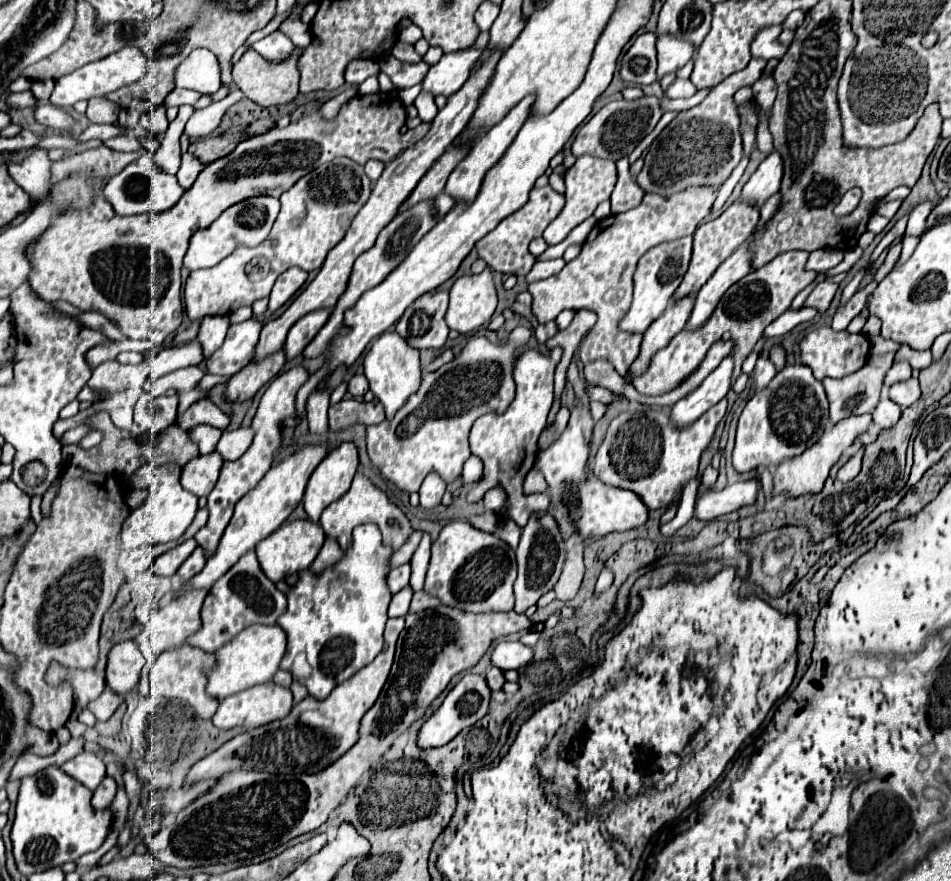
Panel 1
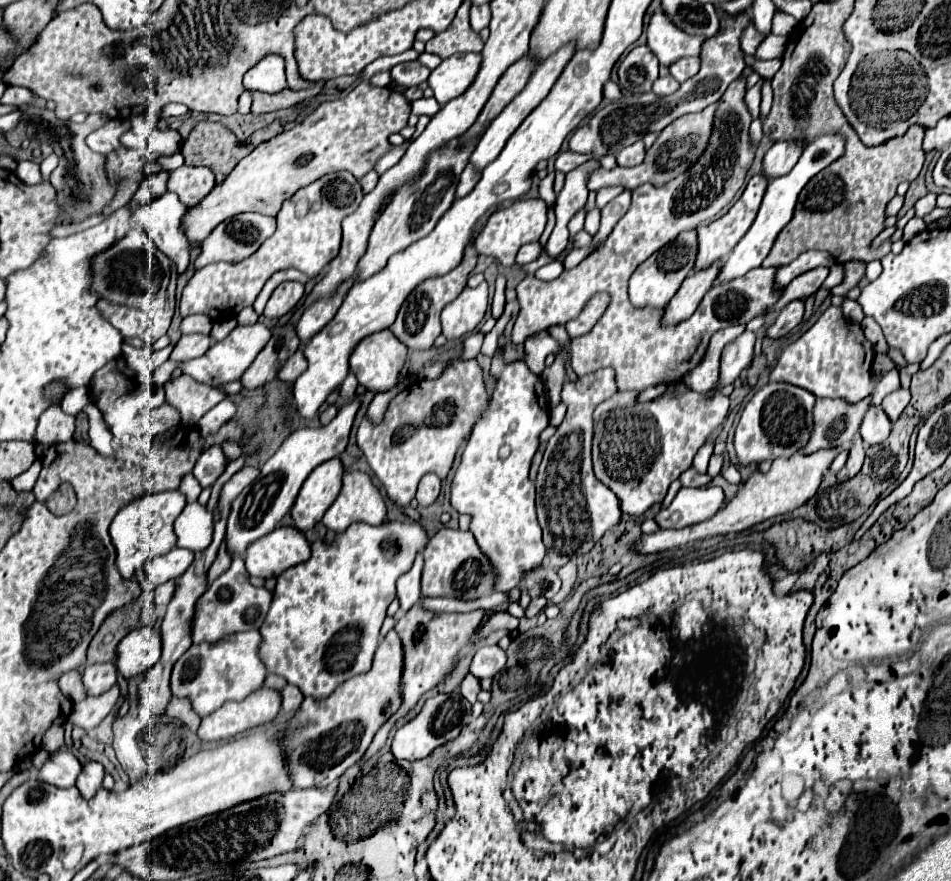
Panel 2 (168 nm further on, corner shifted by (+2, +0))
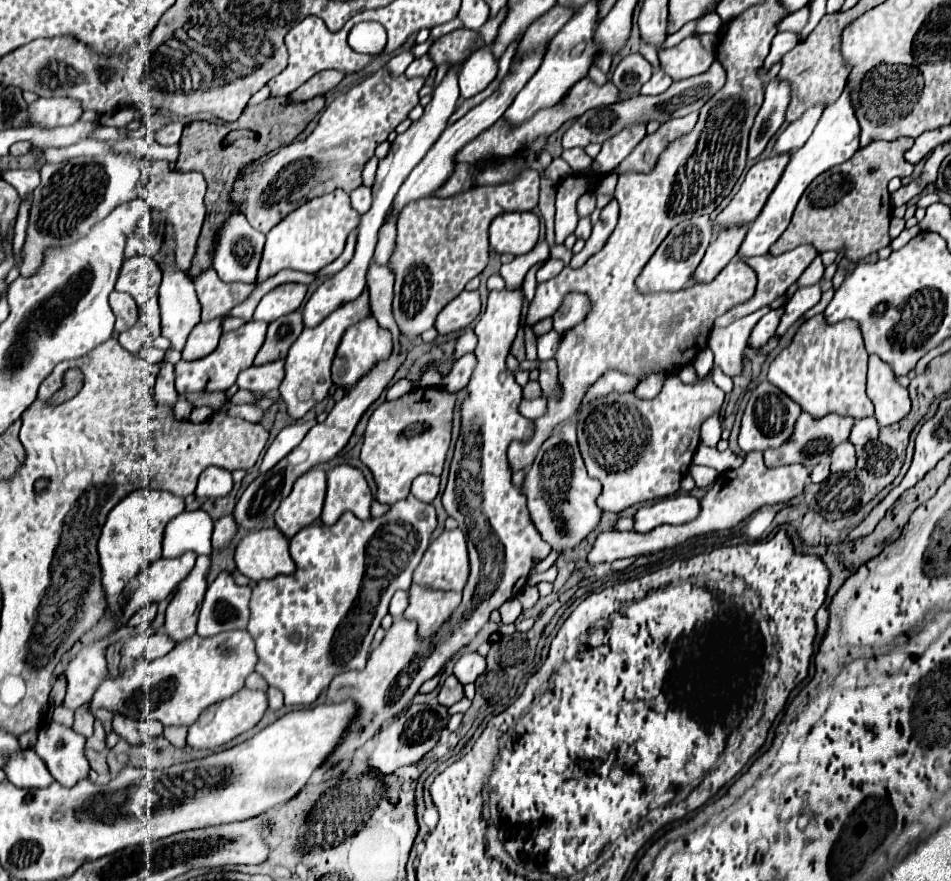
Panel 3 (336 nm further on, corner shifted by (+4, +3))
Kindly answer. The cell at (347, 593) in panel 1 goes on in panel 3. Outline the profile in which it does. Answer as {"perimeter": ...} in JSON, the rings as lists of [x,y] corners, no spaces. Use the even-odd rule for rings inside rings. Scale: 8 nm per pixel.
{"perimeter":[[[407,496],[405,500],[399,500],[397,504],[391,506],[391,510],[387,514],[383,514],[381,518],[371,518],[371,520],[359,520],[357,516],[353,516],[351,512],[349,514],[343,514],[339,518],[339,522],[335,522],[333,526],[325,526],[325,524],[311,524],[303,530],[299,530],[293,538],[291,538],[291,556],[297,564],[297,570],[295,574],[291,576],[285,576],[285,574],[279,574],[277,578],[271,578],[271,580],[261,580],[255,590],[253,590],[253,598],[251,598],[251,620],[249,620],[249,634],[253,636],[255,640],[255,652],[257,652],[257,666],[255,666],[255,672],[259,672],[267,682],[269,686],[273,688],[279,688],[283,694],[285,694],[285,704],[287,706],[299,706],[299,704],[311,704],[315,702],[315,698],[321,694],[323,688],[329,686],[329,682],[339,674],[339,672],[347,672],[347,670],[363,670],[365,664],[367,664],[367,656],[369,656],[369,646],[371,646],[371,640],[375,636],[375,630],[381,626],[381,620],[383,616],[387,614],[389,610],[389,602],[391,602],[391,596],[395,590],[407,590],[411,586],[411,574],[413,570],[417,568],[417,564],[421,562],[421,556],[423,552],[427,550],[429,542],[431,542],[431,534],[437,526],[437,516],[435,516],[435,508],[433,504],[425,504],[421,500],[417,500],[415,496]]]}

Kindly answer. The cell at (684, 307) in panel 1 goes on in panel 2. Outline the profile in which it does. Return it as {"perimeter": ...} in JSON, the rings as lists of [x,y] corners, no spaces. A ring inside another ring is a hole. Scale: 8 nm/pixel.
{"perimeter":[[[715,261],[715,265],[707,269],[697,269],[691,275],[687,275],[681,289],[675,293],[675,297],[665,309],[663,325],[675,325],[675,323],[689,319],[693,311],[697,309],[697,305],[701,303],[703,295],[711,289],[721,267],[723,267],[723,261]]]}

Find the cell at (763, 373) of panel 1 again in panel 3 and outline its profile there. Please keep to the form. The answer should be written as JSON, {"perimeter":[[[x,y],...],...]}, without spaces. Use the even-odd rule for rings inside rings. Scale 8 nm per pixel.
{"perimeter":[[[825,314],[809,318],[795,334],[795,338],[769,366],[769,382],[789,394],[805,412],[821,418],[835,412],[839,416],[865,418],[873,416],[873,402],[865,392],[867,350],[861,328],[853,320],[829,324]]]}

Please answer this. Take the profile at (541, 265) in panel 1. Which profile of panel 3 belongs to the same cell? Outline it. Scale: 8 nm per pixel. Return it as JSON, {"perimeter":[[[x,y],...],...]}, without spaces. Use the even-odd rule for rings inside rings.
{"perimeter":[[[549,258],[537,272],[537,282],[545,282],[545,280],[551,280],[555,278],[561,270],[563,270],[563,260],[557,260],[557,258]]]}

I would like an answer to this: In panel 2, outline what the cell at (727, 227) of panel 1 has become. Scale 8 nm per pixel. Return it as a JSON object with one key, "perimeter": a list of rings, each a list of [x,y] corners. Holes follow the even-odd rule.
{"perimeter":[[[763,173],[753,175],[753,177],[749,179],[749,183],[747,183],[747,187],[745,187],[745,191],[743,191],[743,195],[741,195],[741,199],[739,199],[723,217],[715,219],[715,221],[709,223],[709,225],[697,227],[697,233],[699,233],[699,253],[697,253],[697,265],[695,265],[697,269],[703,269],[703,267],[711,265],[713,261],[717,261],[717,259],[721,259],[721,257],[727,257],[729,251],[731,251],[731,249],[741,241],[741,237],[749,231],[749,227],[751,227],[751,223],[753,223],[753,219],[755,219],[755,215],[757,215],[757,211],[759,211],[763,193],[765,193],[765,189],[767,189],[767,181],[769,181],[769,179],[763,177]]]}

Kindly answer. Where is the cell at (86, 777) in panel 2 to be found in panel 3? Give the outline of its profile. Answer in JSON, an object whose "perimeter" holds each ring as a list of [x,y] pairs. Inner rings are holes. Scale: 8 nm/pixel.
{"perimeter":[[[49,722],[39,730],[33,750],[45,760],[53,778],[63,786],[75,786],[89,776],[89,762],[83,754],[85,738],[71,728]]]}

